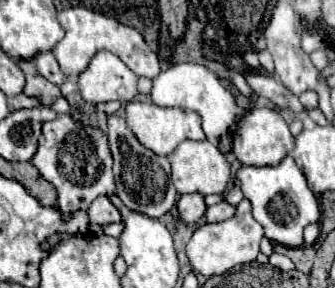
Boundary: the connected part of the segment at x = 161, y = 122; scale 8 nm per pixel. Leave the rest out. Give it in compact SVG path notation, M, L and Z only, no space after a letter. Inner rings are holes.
M129 102L125 106L125 112L127 112L127 126L133 130L137 140L159 156L169 156L183 140L205 140L201 116L193 110L161 108L153 102Z

